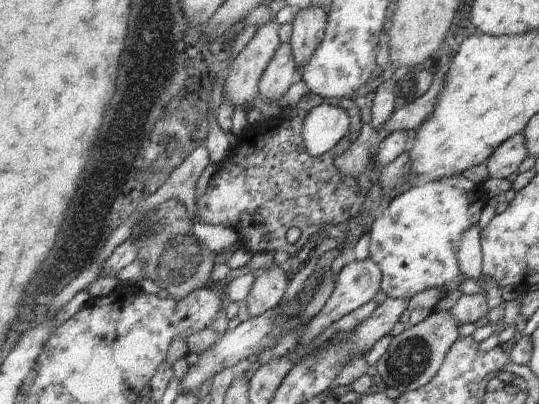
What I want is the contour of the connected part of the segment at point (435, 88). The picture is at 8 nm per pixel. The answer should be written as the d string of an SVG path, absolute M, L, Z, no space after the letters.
M441 71L439 78L436 80L432 79L432 83L430 83L424 95L417 97L409 104L403 105L400 109L394 108L392 115L384 123L383 129L389 132L418 129L422 122L426 121L430 113L432 113L432 109L436 105L436 99L440 97L442 87L444 87L444 75L442 75Z

